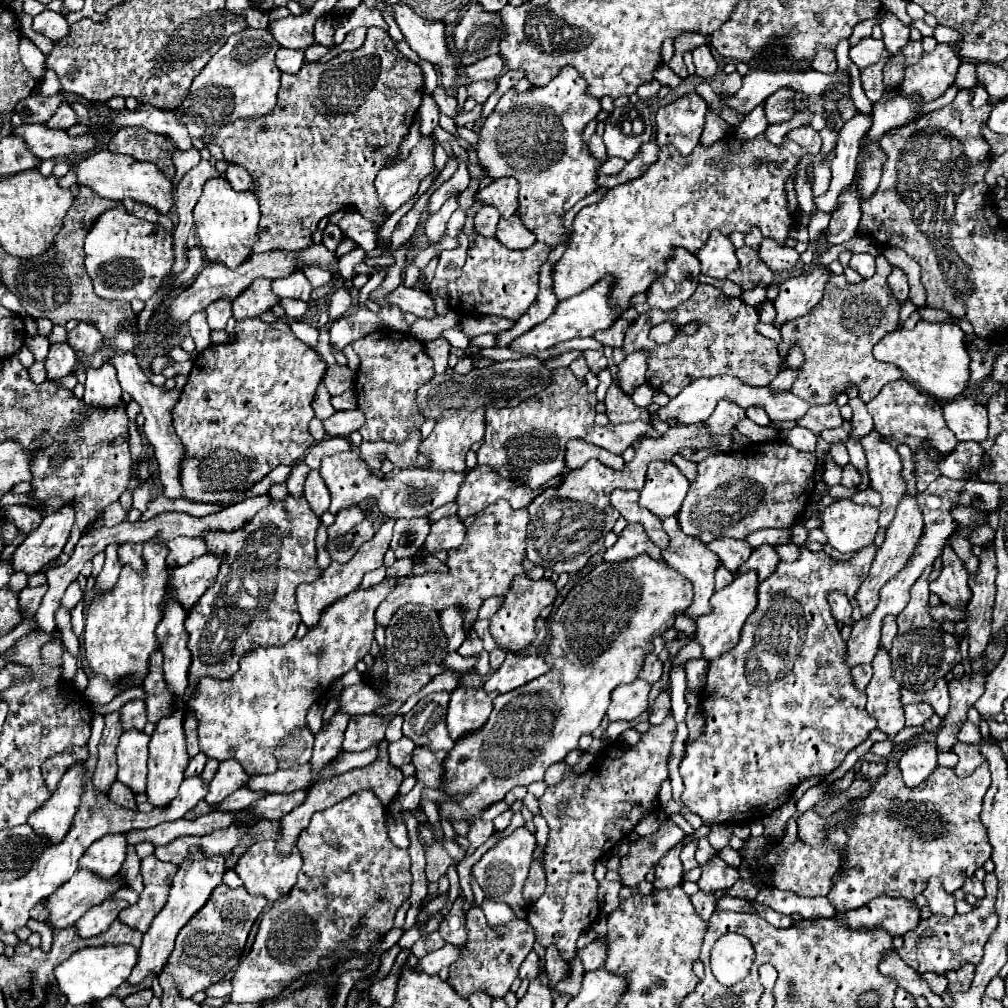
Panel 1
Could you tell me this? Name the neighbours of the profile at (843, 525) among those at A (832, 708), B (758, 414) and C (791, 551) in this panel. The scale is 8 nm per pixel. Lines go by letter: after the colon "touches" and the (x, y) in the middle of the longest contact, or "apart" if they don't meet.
A: touches (864, 547)
B: apart
C: apart

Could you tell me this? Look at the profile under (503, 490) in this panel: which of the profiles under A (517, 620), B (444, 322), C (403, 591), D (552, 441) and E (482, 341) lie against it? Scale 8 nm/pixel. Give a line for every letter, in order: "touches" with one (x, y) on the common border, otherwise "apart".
A: apart
B: apart
C: touches (497, 501)
D: touches (518, 480)
E: apart

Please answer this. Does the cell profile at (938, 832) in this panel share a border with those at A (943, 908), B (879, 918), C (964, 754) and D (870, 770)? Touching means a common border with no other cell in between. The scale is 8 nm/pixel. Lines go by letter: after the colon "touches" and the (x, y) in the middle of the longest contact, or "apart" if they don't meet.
A: touches (940, 881)
B: touches (875, 899)
C: touches (969, 775)
D: touches (879, 777)

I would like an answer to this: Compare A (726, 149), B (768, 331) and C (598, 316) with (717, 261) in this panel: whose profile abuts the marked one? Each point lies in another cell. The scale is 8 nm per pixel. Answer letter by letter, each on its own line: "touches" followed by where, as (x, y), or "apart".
A: touches (708, 238)
B: apart
C: apart

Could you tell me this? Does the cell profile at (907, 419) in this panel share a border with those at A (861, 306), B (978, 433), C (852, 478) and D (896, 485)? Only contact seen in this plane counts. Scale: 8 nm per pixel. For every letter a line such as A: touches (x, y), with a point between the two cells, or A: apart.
A: touches (883, 387)
B: touches (946, 423)
C: apart
D: touches (884, 439)

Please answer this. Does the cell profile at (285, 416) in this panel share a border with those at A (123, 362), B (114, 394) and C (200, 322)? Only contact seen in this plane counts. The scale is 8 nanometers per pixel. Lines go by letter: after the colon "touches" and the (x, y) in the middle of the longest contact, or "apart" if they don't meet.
A: touches (184, 449)
B: apart
C: touches (206, 348)

